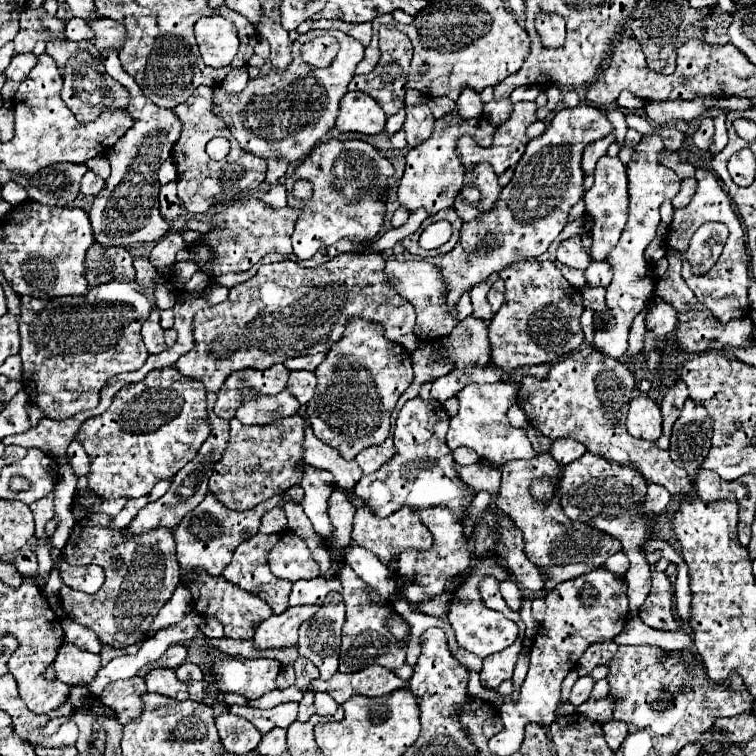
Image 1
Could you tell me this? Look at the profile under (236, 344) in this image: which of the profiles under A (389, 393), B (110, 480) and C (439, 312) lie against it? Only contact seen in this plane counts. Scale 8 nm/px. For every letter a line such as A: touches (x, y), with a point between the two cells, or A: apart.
A: touches (375, 322)
B: touches (191, 378)
C: touches (404, 297)

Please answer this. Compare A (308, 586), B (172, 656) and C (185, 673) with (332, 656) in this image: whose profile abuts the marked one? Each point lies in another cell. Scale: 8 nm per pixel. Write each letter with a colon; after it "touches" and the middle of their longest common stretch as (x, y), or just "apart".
A: touches (333, 591)
B: apart
C: apart

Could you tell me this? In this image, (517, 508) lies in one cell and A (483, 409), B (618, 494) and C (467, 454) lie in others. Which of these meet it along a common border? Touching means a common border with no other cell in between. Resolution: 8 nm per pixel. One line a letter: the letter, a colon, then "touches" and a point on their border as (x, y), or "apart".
A: touches (517, 459)
B: touches (583, 521)
C: apart

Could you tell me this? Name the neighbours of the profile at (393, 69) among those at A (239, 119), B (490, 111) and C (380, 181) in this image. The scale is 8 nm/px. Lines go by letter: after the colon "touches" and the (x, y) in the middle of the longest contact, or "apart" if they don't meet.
A: touches (348, 82)
B: apart
C: apart

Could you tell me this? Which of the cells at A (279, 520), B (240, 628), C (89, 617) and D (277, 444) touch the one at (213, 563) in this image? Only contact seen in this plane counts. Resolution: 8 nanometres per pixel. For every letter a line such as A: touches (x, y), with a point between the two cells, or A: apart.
A: touches (264, 514)
B: touches (206, 572)
C: touches (175, 553)
D: touches (238, 510)

